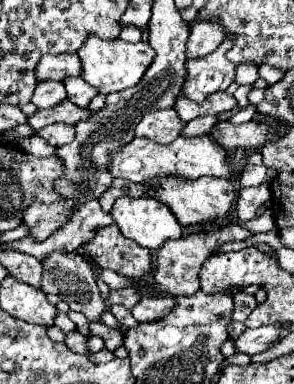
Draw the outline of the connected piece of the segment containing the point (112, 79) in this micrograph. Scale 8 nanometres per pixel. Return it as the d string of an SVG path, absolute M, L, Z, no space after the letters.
M89 34L87 42L83 42L83 46L79 48L79 58L83 64L81 78L89 82L93 88L97 88L101 94L109 94L109 92L119 92L119 90L135 86L145 74L145 70L149 68L151 60L155 58L155 50L145 42L131 44L121 38L101 40L99 36Z

